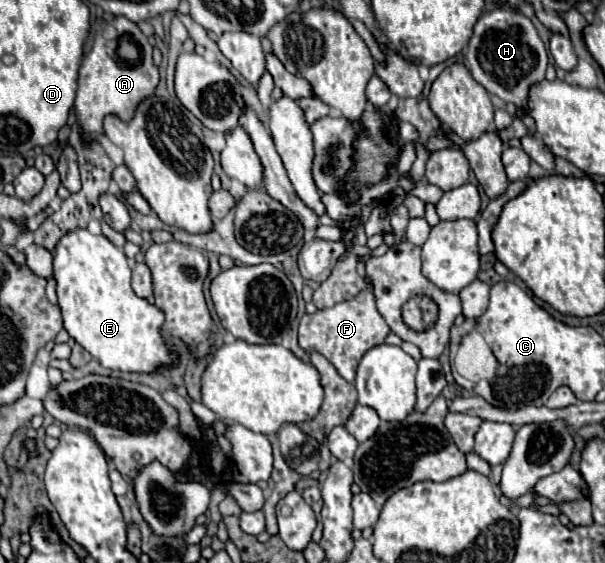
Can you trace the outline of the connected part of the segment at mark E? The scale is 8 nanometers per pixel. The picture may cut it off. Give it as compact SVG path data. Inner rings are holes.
M74 229L58 239L52 263L54 263L56 293L64 319L64 329L94 359L98 359L102 367L116 371L150 373L158 365L174 363L174 355L170 355L166 347L166 339L160 333L160 327L164 323L164 313L158 311L154 305L150 305L146 299L136 297L136 293L132 291L130 267L122 249L110 243L104 235L92 235L88 229Z

